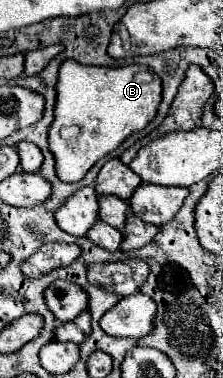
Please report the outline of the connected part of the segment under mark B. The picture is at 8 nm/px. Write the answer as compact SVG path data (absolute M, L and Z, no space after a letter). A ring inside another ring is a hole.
M65 59L59 67L57 75L57 103L55 103L55 119L49 127L49 149L55 157L55 173L65 183L75 183L83 179L83 175L109 151L121 145L129 135L141 131L147 127L147 123L155 117L157 107L161 103L161 79L145 69L143 65L127 65L127 67L93 67L93 65L81 65L73 59ZM65 125L77 125L81 129L79 137L73 141L65 141L59 135L59 129Z

